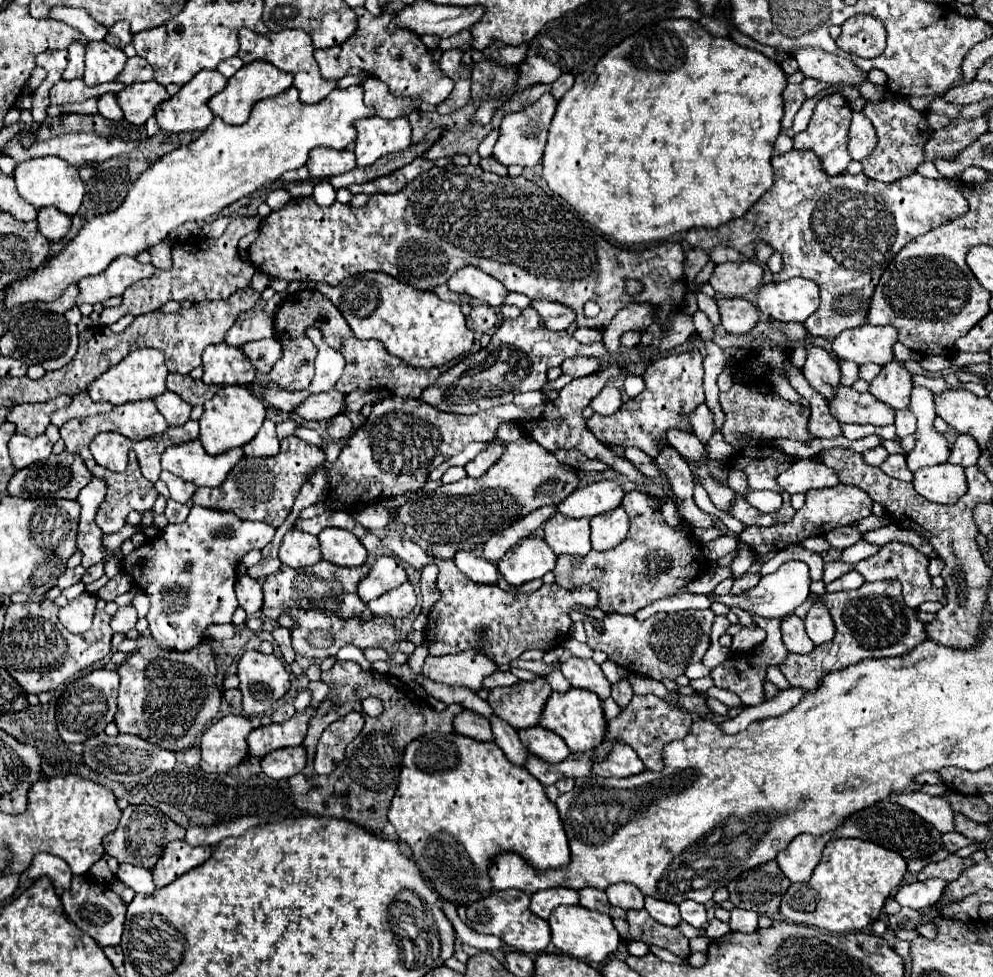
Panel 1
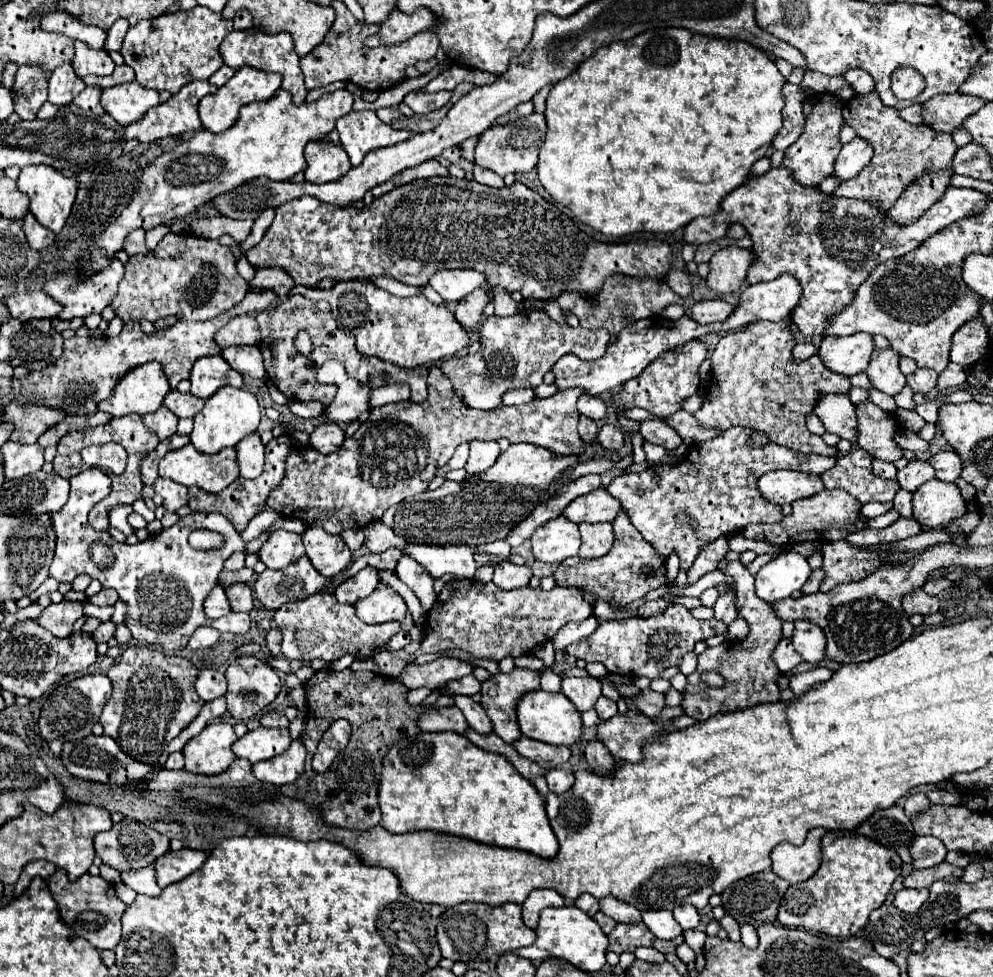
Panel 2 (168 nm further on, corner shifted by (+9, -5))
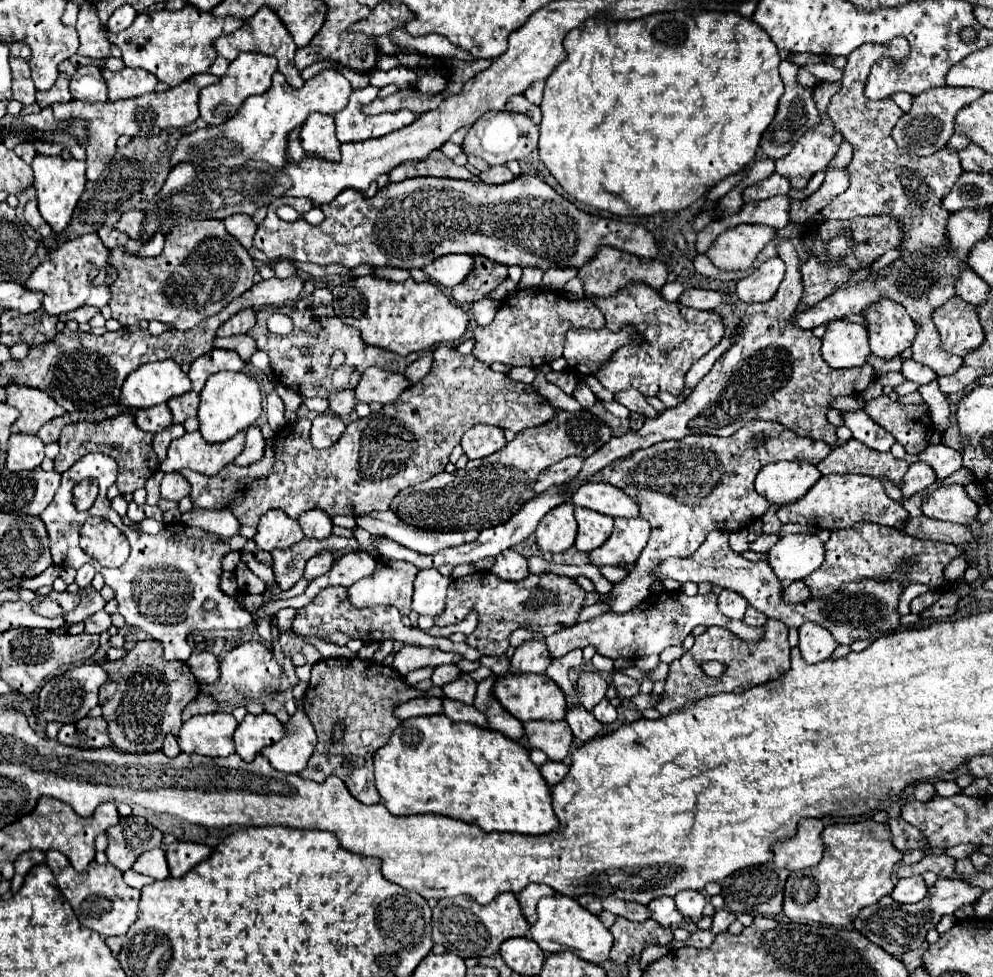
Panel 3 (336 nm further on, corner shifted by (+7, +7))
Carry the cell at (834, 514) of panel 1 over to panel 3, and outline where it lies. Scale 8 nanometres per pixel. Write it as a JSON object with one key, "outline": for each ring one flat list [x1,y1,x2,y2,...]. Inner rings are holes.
{"outline":[[822,476,800,500,794,504,782,506,776,512,782,524,802,524,826,530,840,530,852,528,858,522,876,522,892,528,902,528,908,518,908,512,902,508,900,502,890,500,884,494,884,486,870,476]]}

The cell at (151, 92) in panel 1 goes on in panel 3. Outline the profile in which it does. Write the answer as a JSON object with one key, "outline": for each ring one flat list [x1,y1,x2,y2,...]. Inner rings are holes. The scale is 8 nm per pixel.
{"outline":[[124,68,120,72,102,70,102,76,108,84,108,100,124,100,124,98,136,98,142,94,154,92,158,78,144,70,132,70]]}

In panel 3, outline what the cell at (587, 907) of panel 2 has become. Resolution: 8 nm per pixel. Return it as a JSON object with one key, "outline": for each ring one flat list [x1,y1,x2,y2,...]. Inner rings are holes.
{"outline":[[592,894,580,896,580,898,578,898,578,902,580,902,586,910,590,910,592,914,598,914,598,912,602,910,602,902,600,902,600,898,598,898,598,896,592,896]]}

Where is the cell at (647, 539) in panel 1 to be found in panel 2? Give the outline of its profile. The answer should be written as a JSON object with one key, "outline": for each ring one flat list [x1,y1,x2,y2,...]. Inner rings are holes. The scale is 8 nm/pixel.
{"outline":[[620,510,620,516,614,522,612,550,598,560,582,560,578,556,564,560,562,564,558,564,554,572,554,580,558,586,584,588,586,592,596,594,600,600,606,600,606,602,614,600,616,604,626,606,634,600,640,600,650,590,656,590,662,584,666,584,662,566,664,566,662,558,656,554,656,550,652,550,652,546,642,538,642,534,630,524,630,520,626,518,626,512]]}

